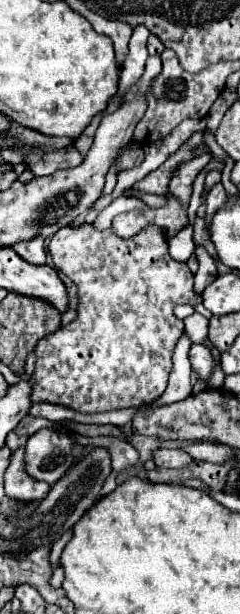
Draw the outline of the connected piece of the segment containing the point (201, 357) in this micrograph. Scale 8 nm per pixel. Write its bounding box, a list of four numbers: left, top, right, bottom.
[190,344,216,380]

